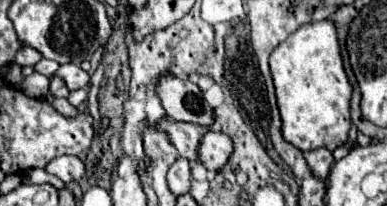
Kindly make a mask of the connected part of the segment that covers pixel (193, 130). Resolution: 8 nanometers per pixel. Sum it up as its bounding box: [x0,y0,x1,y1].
[158,117,204,161]

